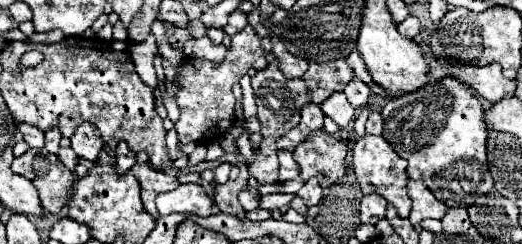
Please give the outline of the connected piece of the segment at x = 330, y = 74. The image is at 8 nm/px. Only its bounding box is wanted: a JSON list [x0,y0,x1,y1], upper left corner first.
[303,59,353,103]

